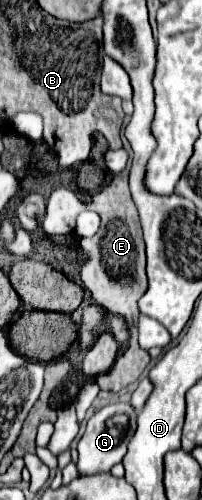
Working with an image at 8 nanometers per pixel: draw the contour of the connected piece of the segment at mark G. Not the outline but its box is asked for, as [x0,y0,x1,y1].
[78,402,138,474]

